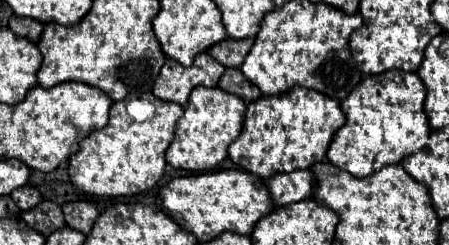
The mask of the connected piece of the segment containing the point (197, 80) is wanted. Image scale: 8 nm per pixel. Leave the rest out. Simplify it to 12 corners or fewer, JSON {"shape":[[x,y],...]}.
{"shape":[[205,52],[187,68],[167,58],[153,94],[185,106],[197,86],[215,88],[225,66]]}

